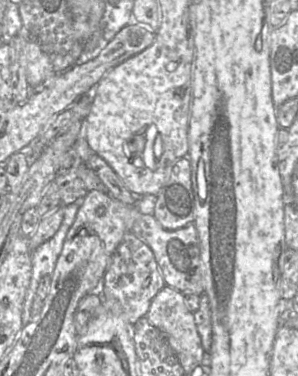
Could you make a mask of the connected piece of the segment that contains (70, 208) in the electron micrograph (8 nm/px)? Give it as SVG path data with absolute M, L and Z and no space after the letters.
M79 199L75 203L65 206L63 221L55 235L32 252L32 275L23 303L23 327L28 324L31 318L33 300L41 280L43 277L51 275L55 269L65 238L82 205L82 201L83 199Z

